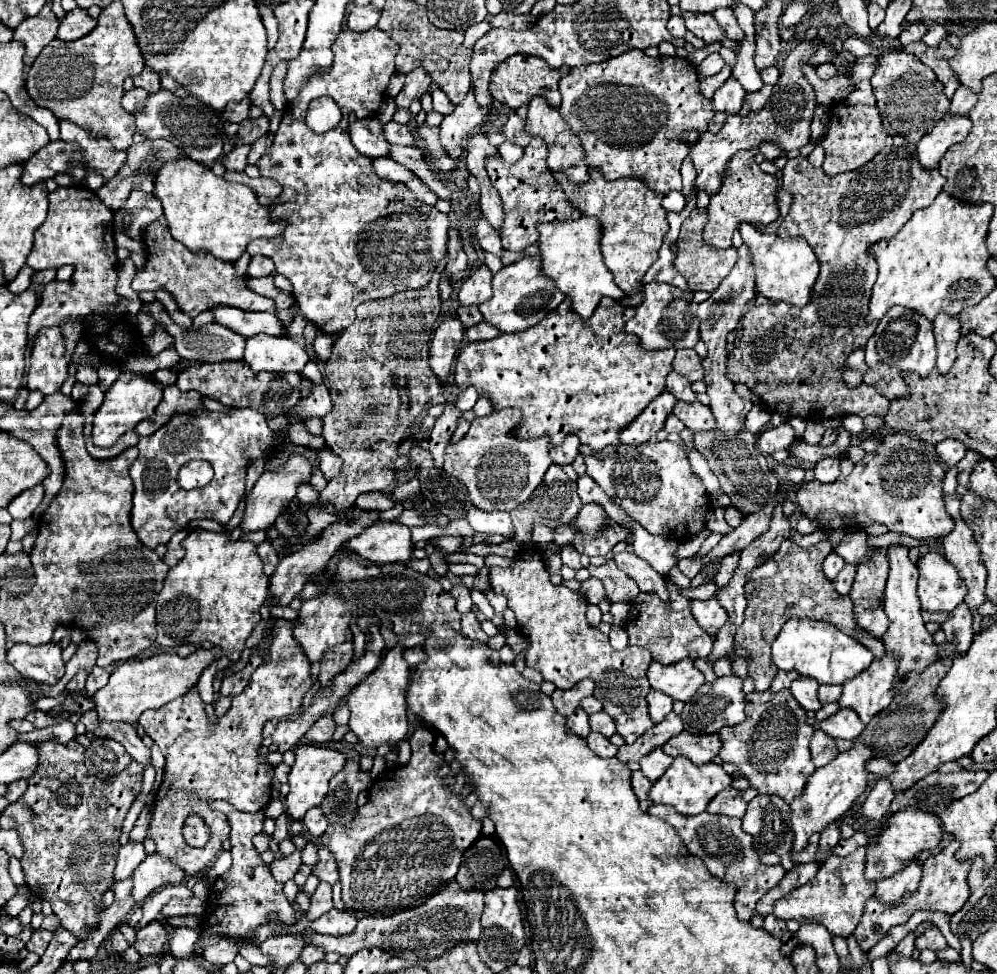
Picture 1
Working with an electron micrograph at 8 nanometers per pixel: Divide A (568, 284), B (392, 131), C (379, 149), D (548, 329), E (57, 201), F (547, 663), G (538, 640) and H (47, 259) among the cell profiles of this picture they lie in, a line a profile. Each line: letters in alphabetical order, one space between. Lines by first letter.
A
B
C
D
E H
F G

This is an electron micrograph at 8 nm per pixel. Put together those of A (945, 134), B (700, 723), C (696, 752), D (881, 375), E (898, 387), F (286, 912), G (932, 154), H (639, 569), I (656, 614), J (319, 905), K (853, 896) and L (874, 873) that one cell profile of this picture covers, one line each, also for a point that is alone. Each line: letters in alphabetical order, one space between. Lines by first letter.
A G
B
C
D E
F
H
I
J
K
L

